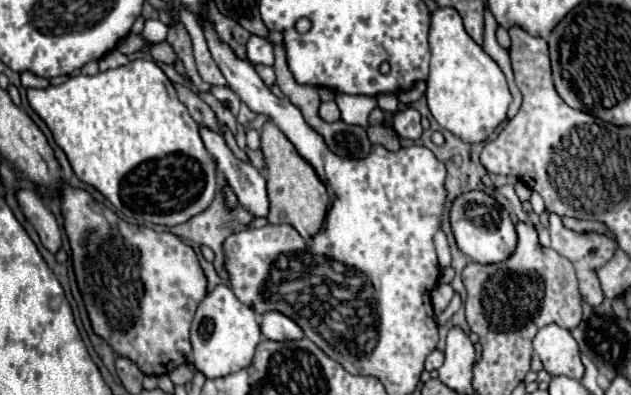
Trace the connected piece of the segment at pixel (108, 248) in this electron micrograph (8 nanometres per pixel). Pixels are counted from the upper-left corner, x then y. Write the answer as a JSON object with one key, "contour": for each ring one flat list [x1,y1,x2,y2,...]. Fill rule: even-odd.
{"contour":[[62,189,62,211,72,247,78,289,84,297,94,333,106,339,118,355,132,359,146,375,170,373,178,365,186,363,192,351,188,341,190,323,198,303,206,297,206,277,192,247,184,245,172,233,156,233,150,227,130,225,118,219,114,211,94,201,92,195,82,189]]}

